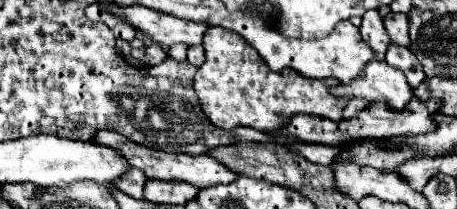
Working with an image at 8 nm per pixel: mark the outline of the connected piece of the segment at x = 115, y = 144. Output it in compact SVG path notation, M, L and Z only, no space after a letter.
M97 131L95 133L95 143L103 143L109 145L113 149L119 149L133 167L145 171L145 175L149 179L179 179L179 181L187 181L195 187L211 187L211 185L219 185L219 183L231 183L237 179L237 175L233 171L229 171L227 167L223 167L219 161L215 161L209 155L187 155L187 153L165 153L159 149L149 149L143 147L139 143L131 143L125 135L119 135L117 131Z

